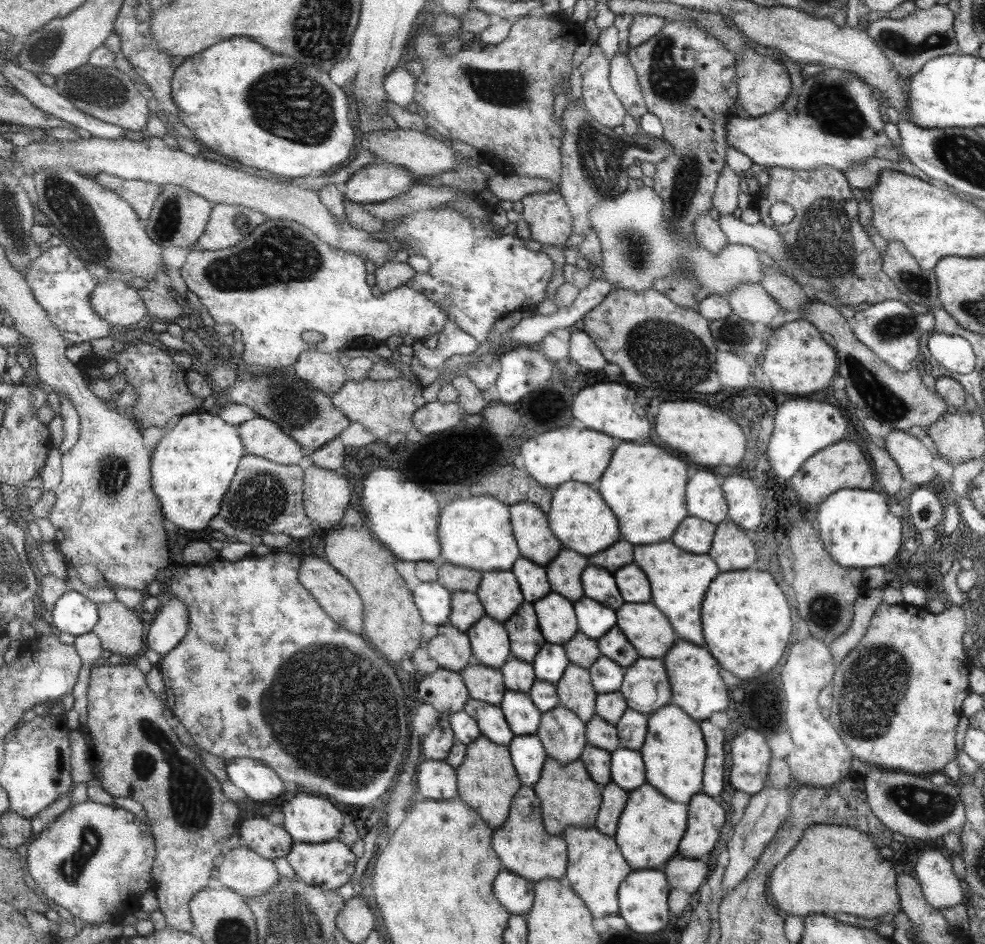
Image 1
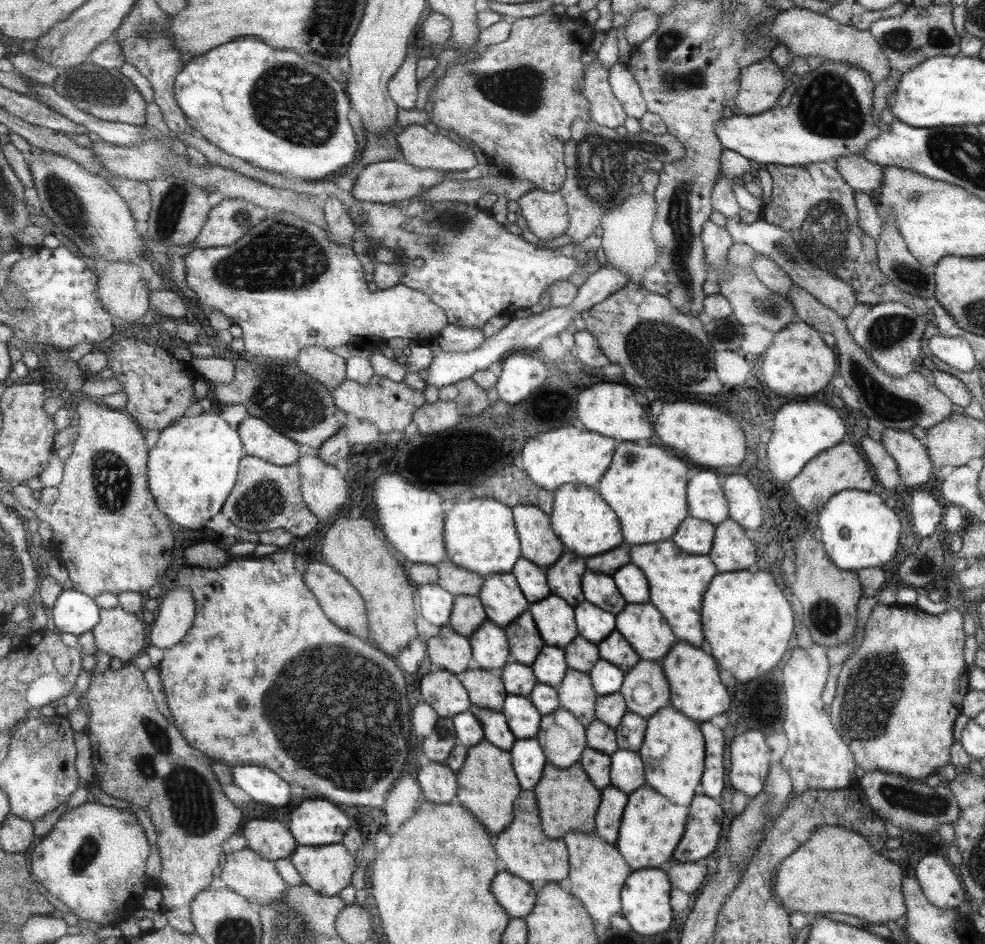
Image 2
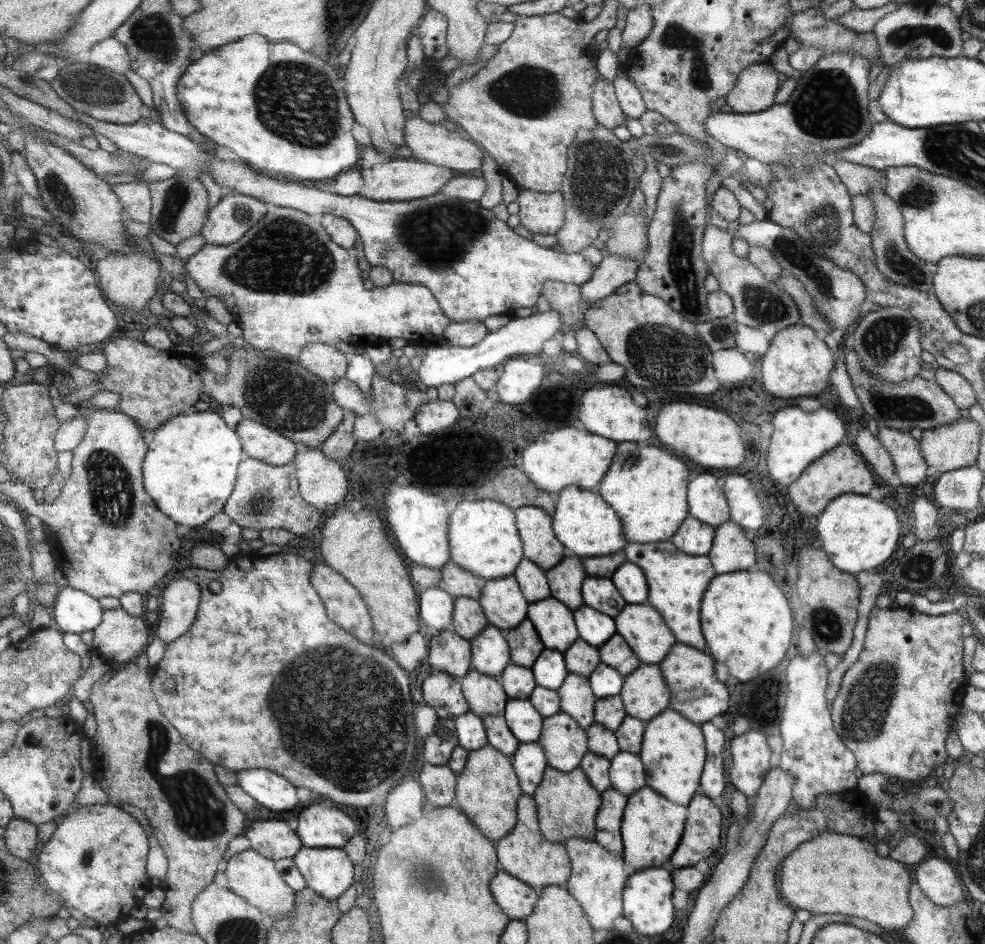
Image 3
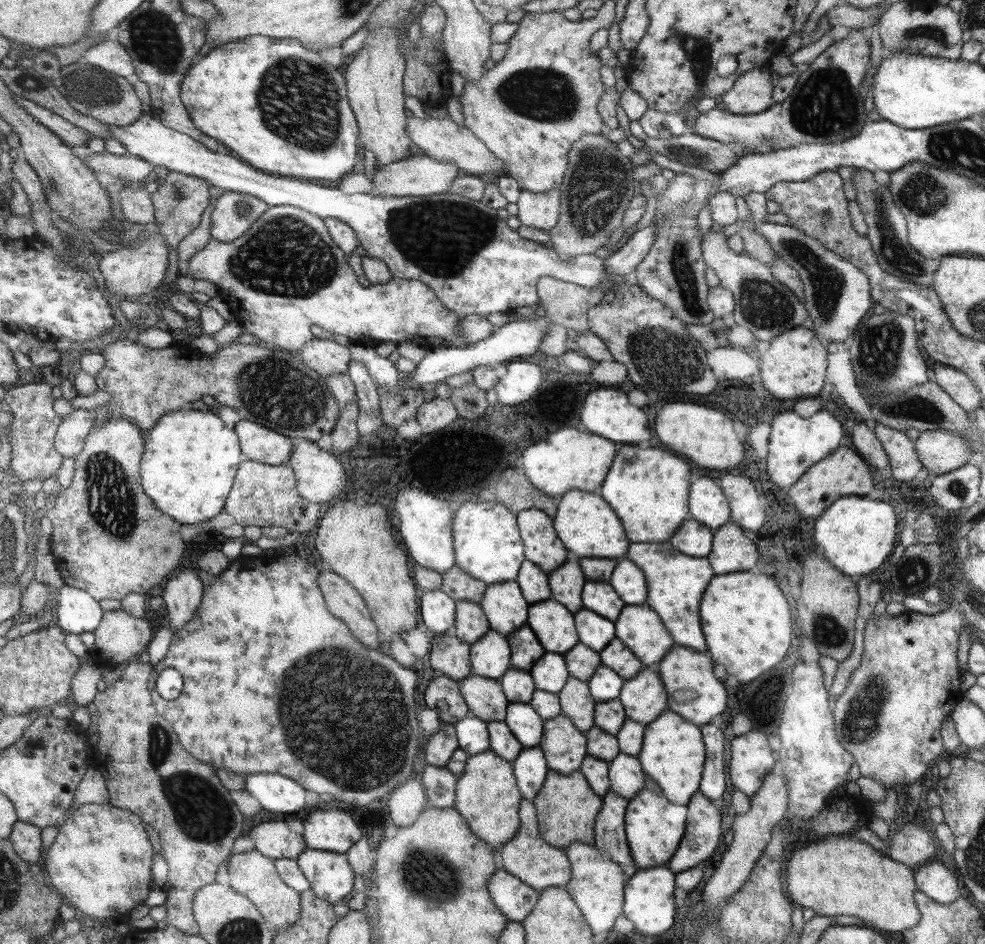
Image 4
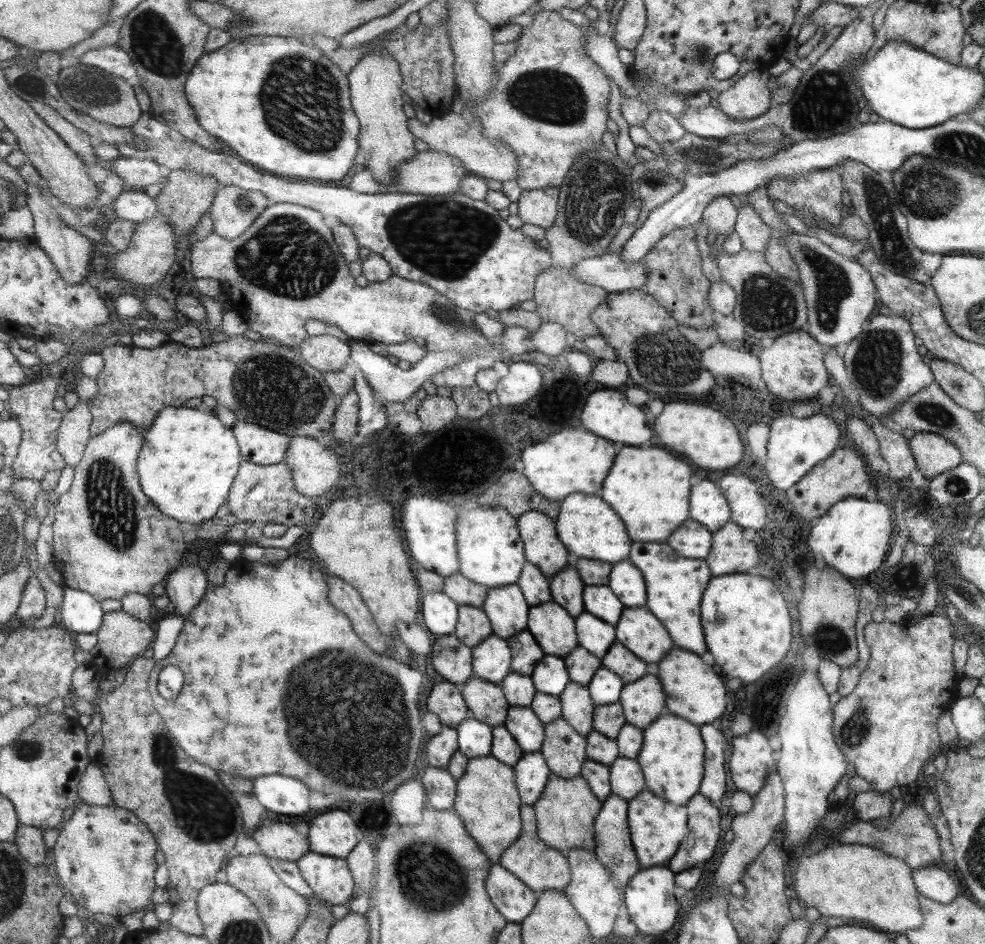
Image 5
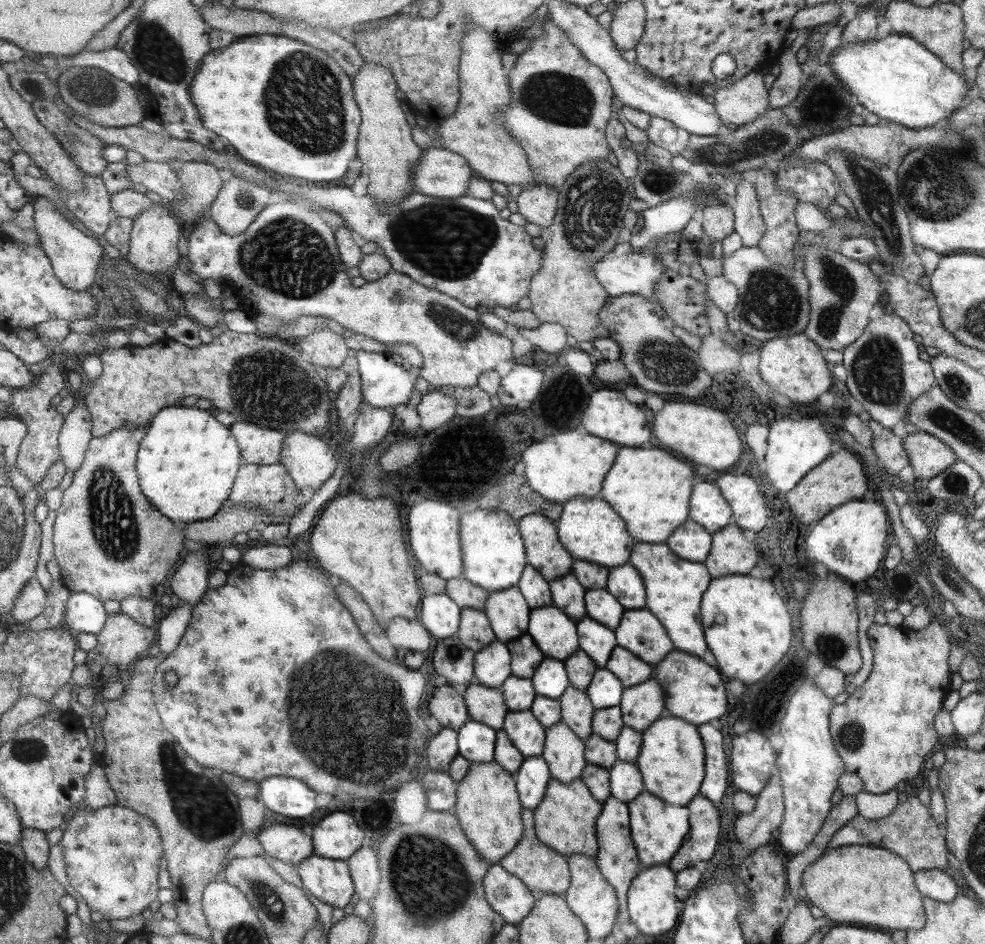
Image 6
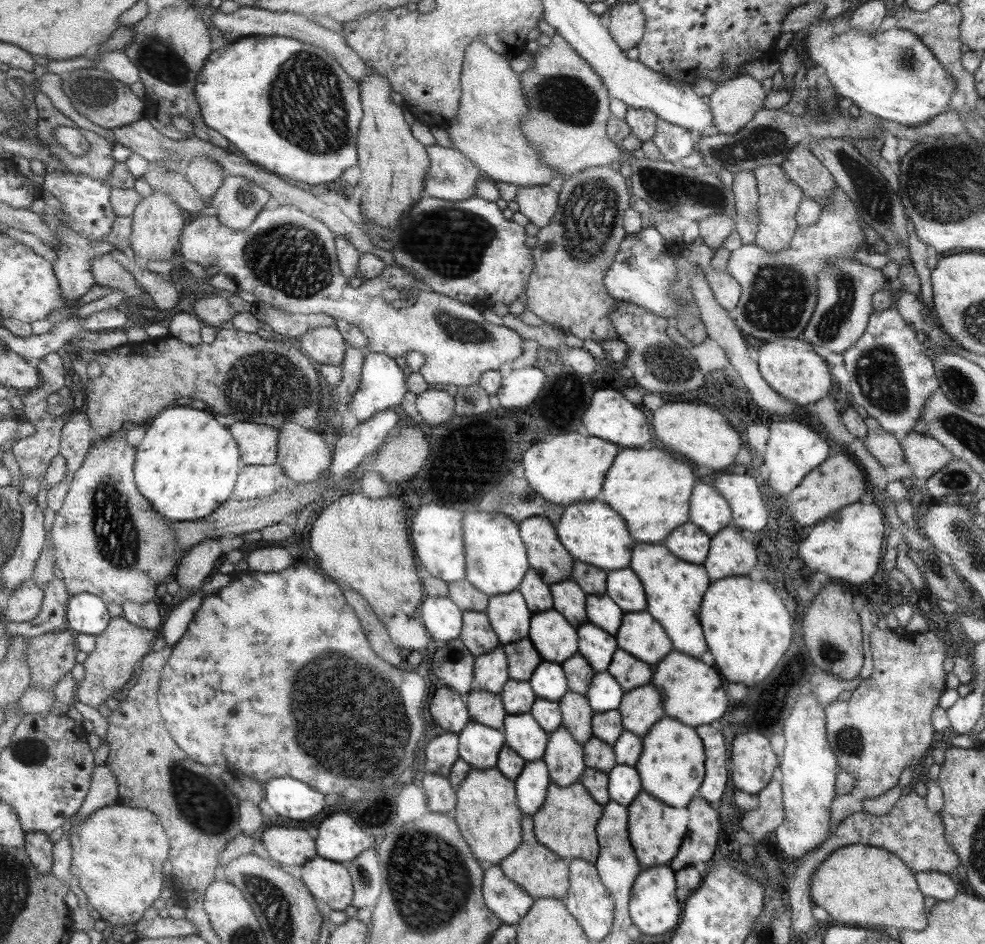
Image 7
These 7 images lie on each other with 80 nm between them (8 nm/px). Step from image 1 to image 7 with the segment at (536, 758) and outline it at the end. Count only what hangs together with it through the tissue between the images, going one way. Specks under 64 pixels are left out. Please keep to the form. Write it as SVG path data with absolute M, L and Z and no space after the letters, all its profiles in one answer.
M543 760L528 762L516 781L518 803L524 814L533 815L540 811L551 784L548 767Z

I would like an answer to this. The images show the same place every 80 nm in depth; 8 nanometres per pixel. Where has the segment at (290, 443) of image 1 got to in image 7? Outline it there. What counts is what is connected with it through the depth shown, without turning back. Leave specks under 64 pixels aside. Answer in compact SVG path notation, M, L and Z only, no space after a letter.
M235 422L230 426L240 445L243 462L247 465L271 466L278 463L280 430L275 427L252 422Z

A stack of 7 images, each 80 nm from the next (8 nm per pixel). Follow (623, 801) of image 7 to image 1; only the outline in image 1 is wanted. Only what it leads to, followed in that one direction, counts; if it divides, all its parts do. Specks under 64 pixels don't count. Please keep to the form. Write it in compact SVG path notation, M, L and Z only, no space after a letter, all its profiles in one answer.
M617 747L611 753L611 783L626 791L643 786L643 763L639 751Z

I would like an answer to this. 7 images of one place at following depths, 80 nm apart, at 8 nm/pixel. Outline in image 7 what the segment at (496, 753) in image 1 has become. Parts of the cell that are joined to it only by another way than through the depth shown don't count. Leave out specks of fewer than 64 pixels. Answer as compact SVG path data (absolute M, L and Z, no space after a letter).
M497 767L488 769L472 768L466 780L458 786L458 805L453 816L455 816L461 832L468 840L473 852L477 854L477 858L486 866L500 865L505 858L512 855L524 842L524 815L518 803L516 782L509 780L509 777L506 777L504 772L501 772L501 769Z

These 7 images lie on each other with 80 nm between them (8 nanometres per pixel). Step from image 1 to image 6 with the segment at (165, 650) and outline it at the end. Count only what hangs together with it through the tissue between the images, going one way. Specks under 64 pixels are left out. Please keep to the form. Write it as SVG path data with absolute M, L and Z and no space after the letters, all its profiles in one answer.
M198 550L186 554L177 570L173 573L167 588L173 595L183 600L183 604L195 606L205 596L209 588L209 555Z

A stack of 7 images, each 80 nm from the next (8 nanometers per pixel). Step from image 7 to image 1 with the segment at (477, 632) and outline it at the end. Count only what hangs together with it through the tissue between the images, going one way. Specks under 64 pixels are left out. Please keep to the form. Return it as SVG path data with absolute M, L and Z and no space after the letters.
M457 591L452 596L452 615L449 624L461 629L461 632L469 632L479 620L486 615L486 608L481 602L478 593L469 591Z

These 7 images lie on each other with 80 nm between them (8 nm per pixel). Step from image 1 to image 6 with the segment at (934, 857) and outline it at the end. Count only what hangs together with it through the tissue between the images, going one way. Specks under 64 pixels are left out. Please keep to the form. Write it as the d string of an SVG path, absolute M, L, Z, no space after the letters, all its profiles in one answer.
M939 870L916 871L916 885L921 891L921 896L941 903L951 902L957 894L957 886L953 879Z

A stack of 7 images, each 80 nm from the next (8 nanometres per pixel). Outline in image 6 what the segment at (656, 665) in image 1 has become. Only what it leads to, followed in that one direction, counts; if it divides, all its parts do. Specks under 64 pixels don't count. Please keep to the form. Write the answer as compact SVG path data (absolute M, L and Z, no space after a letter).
M652 677L644 683L624 687L618 707L622 712L624 726L642 733L659 718L663 710L663 697L660 684Z

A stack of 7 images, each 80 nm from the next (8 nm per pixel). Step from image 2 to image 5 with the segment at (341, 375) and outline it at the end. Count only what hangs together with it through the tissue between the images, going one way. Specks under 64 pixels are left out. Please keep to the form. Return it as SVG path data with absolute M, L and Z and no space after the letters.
M331 334L309 336L298 350L309 364L324 374L343 370L352 358L351 344Z

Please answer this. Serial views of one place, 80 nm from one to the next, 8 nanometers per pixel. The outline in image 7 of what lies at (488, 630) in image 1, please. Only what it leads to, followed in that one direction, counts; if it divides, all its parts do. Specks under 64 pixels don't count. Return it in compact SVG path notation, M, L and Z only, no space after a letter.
M495 648L476 657L475 687L478 690L501 694L510 676L510 662L506 650Z

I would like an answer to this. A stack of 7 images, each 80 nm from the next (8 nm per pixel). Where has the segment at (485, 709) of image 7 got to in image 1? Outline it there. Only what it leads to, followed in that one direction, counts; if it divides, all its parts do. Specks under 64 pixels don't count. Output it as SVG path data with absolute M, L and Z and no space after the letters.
M473 661L460 673L464 676L465 684L468 685L471 698L499 706L504 702L508 688L502 669Z

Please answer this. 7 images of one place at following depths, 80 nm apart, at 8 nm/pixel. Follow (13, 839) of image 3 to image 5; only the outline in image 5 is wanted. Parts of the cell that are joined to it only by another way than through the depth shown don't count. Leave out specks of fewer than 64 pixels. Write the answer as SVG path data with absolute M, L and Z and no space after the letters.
M20 824L15 842L19 845L20 853L25 860L31 864L39 866L50 863L52 850L45 846L42 829Z

